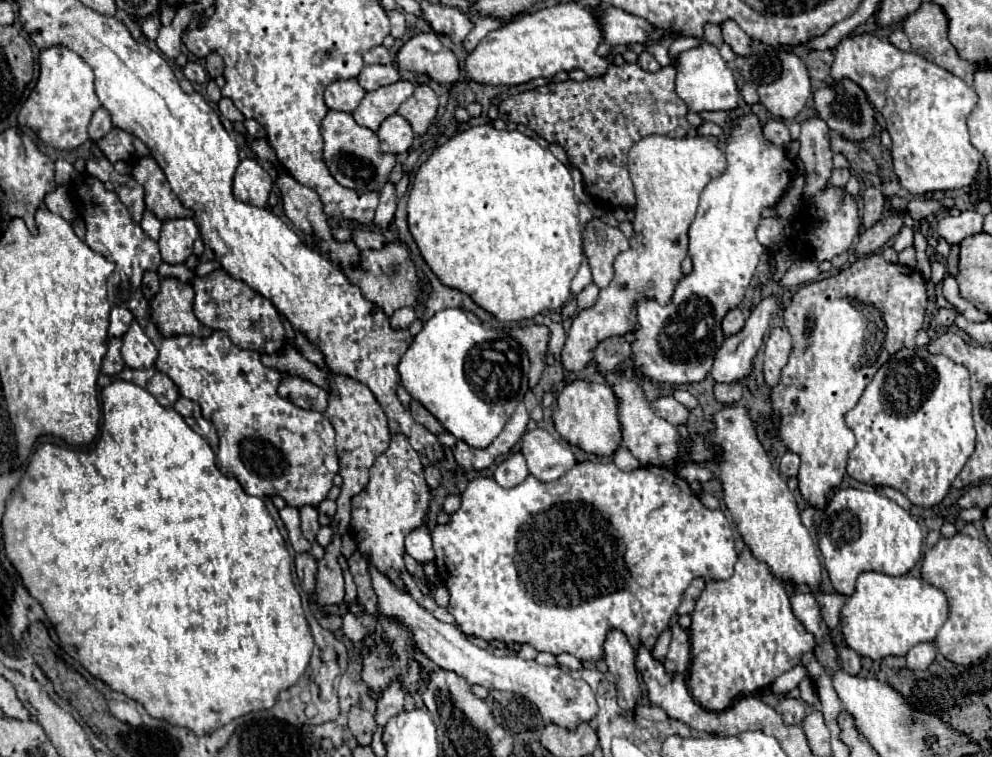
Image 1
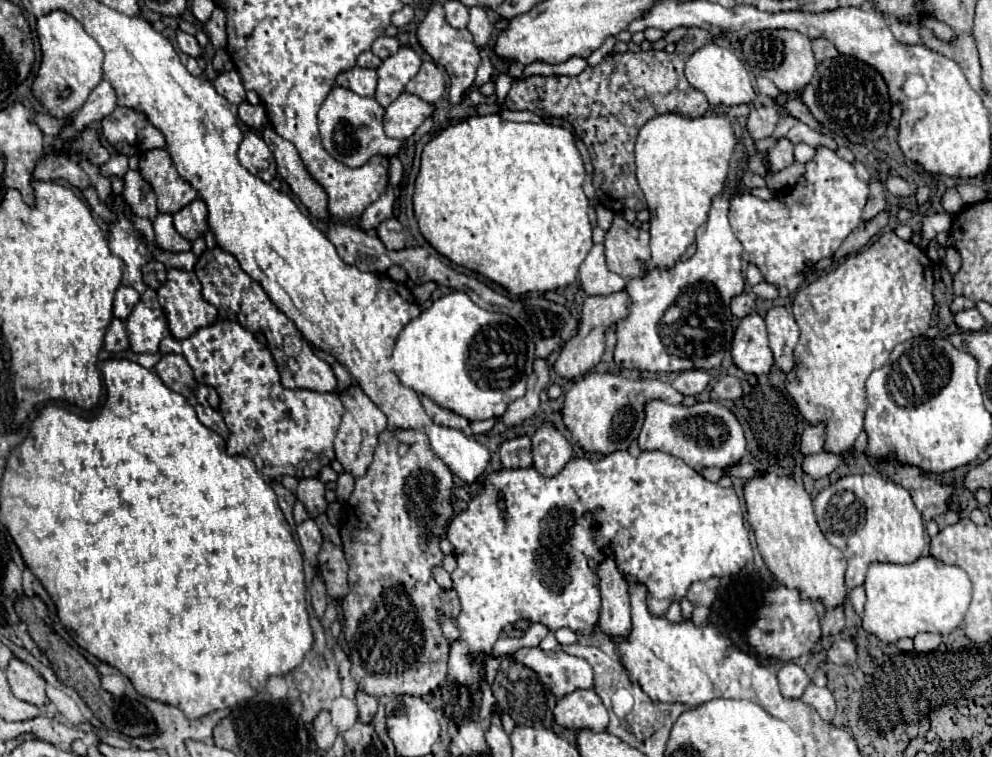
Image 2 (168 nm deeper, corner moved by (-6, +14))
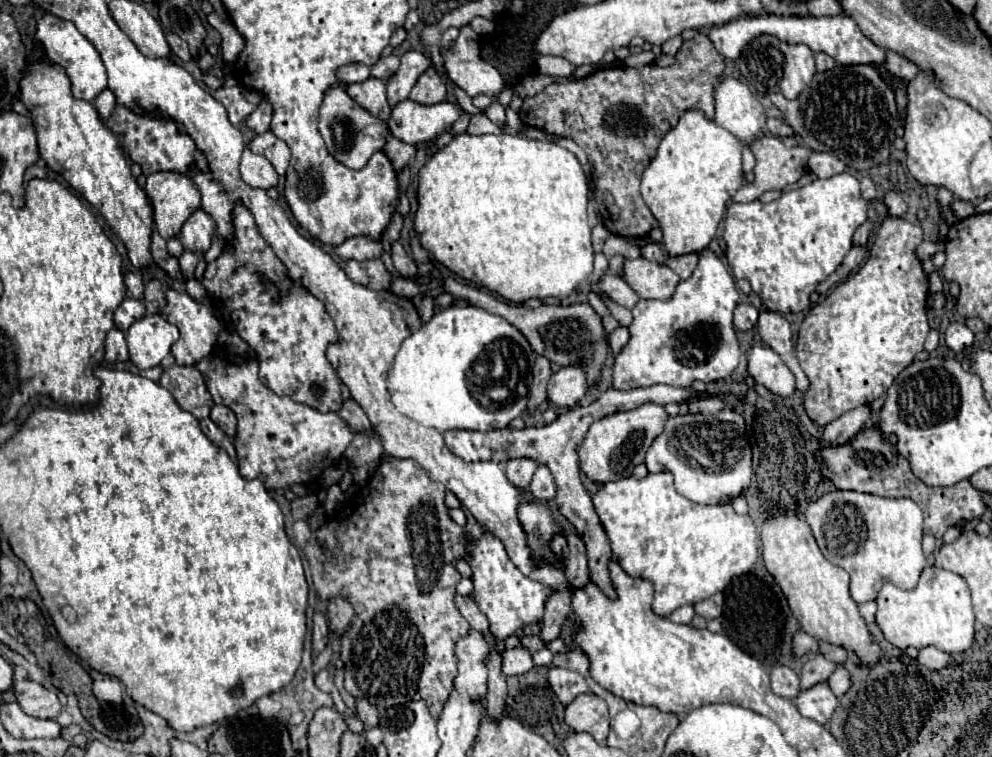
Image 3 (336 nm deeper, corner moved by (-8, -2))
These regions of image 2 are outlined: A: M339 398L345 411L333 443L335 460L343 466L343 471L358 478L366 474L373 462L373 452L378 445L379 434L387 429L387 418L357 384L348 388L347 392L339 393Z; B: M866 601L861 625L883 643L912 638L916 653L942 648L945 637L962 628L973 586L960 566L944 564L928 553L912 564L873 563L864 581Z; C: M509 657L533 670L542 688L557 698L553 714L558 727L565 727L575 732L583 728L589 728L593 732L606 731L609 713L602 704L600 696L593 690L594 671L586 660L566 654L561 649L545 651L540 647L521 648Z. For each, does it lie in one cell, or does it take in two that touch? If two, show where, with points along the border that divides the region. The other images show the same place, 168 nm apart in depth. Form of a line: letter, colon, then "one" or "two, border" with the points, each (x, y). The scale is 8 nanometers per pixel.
A: one
B: two, border (945, 636), (936, 632), (926, 631), (918, 633), (912, 638)
C: two, border (592, 689), (574, 689), (557, 699)

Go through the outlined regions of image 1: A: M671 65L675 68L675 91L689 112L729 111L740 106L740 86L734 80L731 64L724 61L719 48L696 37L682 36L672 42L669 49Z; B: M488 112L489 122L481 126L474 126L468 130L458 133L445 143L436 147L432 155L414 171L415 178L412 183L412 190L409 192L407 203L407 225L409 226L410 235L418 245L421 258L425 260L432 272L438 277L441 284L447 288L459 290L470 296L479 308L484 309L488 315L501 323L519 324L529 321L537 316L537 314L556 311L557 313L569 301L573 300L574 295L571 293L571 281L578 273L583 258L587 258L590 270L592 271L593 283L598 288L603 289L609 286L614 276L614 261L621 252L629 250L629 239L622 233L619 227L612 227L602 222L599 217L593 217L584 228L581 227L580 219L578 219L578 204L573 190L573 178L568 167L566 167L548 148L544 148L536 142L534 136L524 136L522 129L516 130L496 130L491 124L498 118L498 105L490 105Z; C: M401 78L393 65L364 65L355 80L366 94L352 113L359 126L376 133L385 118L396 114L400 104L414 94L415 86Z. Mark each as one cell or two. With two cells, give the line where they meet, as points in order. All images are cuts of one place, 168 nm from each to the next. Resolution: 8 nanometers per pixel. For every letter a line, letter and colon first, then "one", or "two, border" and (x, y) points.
A: two, border (700, 40), (697, 45), (680, 51), (672, 58)
B: two, border (583, 228), (581, 230), (581, 250), (584, 257)
C: two, border (401, 79), (383, 85), (366, 92)

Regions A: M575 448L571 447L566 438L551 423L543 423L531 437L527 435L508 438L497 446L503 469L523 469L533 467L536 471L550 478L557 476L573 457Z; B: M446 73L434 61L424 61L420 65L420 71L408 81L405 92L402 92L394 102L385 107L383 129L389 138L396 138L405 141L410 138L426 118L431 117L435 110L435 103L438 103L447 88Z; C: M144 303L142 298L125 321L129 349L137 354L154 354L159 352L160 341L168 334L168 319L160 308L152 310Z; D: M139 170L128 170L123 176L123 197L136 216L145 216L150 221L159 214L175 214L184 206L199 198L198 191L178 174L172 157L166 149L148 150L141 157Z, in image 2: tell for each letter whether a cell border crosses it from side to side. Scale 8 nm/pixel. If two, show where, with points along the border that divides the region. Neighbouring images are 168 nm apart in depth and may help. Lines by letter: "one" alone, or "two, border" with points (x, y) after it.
A: two, border (531, 437), (531, 452), (533, 466)
B: two, border (405, 91), (415, 93), (425, 101), (434, 104)
C: one
D: two, border (139, 170), (141, 177), (149, 185), (156, 198), (156, 208), (159, 213)

